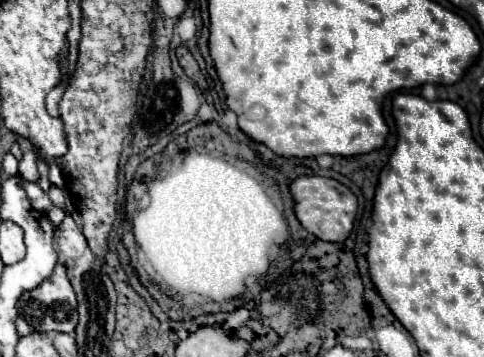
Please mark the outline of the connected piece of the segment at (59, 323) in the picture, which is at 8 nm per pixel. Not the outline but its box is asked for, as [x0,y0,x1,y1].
[19,263,77,333]

